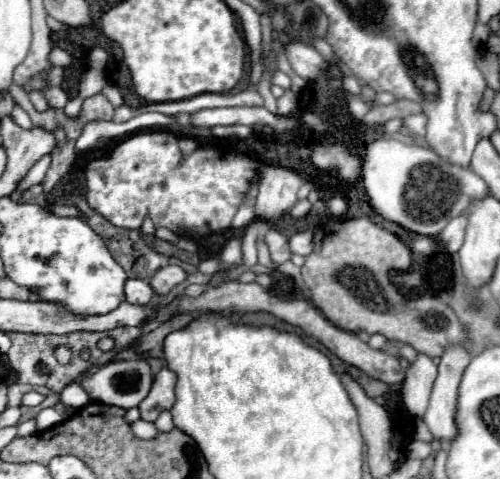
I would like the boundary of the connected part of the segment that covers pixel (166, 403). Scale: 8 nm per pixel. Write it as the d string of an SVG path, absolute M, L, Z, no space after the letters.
M162 367L152 383L152 389L148 397L138 405L142 419L156 421L158 413L162 409L172 409L174 405L174 387L176 387L176 375L168 367Z

